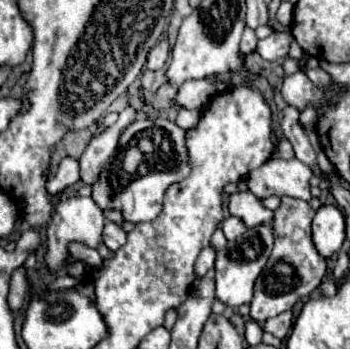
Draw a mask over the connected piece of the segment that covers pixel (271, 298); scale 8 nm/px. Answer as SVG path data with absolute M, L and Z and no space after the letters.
M280 196L280 208L274 210L274 248L270 254L270 260L266 262L266 268L262 270L262 276L258 276L254 286L254 298L250 304L250 316L262 326L268 318L278 316L284 310L290 310L300 298L310 296L318 286L326 272L326 258L318 256L318 250L314 248L314 240L310 236L312 232L312 218L314 210L308 202Z

